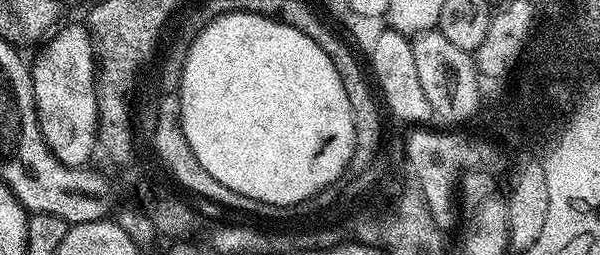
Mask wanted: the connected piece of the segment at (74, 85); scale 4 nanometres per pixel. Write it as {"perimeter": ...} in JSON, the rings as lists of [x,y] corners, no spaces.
{"perimeter":[[[82,23],[62,28],[50,37],[49,48],[39,62],[30,65],[35,87],[35,113],[47,149],[65,166],[81,168],[97,152],[97,53]]]}

